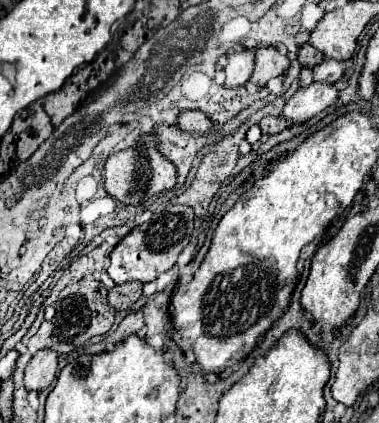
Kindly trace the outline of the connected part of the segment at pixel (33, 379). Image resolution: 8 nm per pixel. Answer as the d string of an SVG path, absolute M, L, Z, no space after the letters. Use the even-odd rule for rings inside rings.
M50 348L38 350L32 360L26 364L24 372L24 386L26 390L44 390L52 384L56 372L58 372L58 354Z

